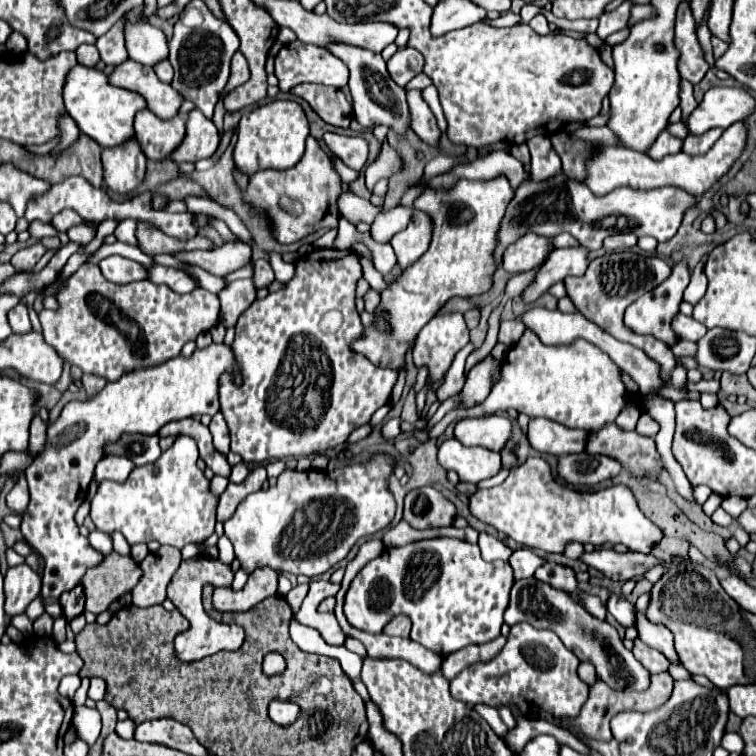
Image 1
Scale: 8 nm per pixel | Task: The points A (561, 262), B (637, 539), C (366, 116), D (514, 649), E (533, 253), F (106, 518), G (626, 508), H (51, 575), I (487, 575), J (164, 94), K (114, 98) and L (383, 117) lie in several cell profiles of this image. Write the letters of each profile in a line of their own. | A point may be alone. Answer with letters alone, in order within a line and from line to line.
A
B G
C L
D
E
F
H
I
J
K

